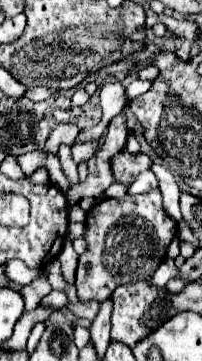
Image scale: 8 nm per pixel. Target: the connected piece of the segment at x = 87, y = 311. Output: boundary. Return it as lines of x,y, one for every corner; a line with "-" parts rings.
82,302
82,304
68,304
68,308
70,308
78,318
94,320
96,314
98,314
100,304
98,304
98,302

